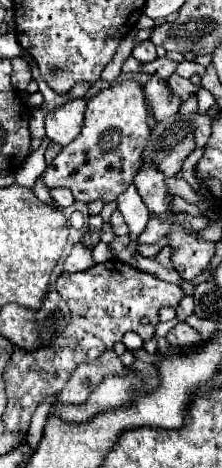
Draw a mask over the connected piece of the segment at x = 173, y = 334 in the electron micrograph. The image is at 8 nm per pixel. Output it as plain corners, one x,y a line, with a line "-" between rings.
178,323
168,335
166,335
168,343
172,347
180,347
180,349
192,349
196,345
202,343
202,337
198,335
198,331
194,331
188,323

